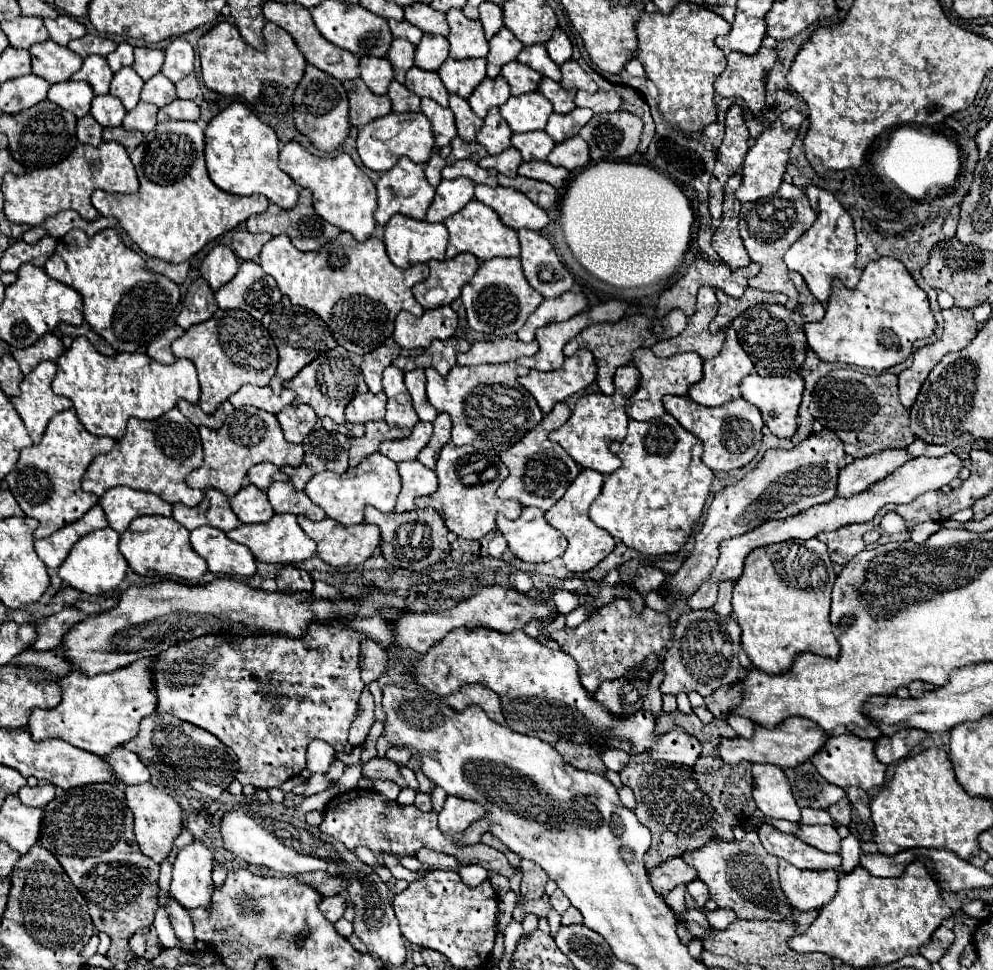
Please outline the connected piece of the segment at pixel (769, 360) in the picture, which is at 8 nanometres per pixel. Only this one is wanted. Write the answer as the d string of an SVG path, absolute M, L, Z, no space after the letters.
M789 273L791 281L795 283L799 291L799 305L789 311L783 305L755 305L747 309L743 315L733 319L733 327L737 331L737 337L741 341L741 347L747 351L747 355L755 363L755 371L763 377L767 375L789 375L797 373L805 361L805 351L807 351L807 341L803 333L803 325L809 321L821 321L825 315L823 303L819 303L807 289L803 277L799 273Z

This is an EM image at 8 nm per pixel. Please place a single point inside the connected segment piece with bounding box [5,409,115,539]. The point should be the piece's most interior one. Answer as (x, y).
(47, 480)

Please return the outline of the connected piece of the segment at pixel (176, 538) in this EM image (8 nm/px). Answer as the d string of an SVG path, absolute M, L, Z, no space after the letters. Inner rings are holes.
M143 515L139 519L133 519L129 529L121 535L119 551L127 559L129 567L141 575L147 575L147 571L155 571L159 575L177 575L187 581L197 581L207 571L207 563L191 549L189 531L173 517Z

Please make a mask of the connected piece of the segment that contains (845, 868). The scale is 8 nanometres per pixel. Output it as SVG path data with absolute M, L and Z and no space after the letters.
M849 833L845 839L843 839L843 845L841 845L841 857L843 857L843 863L839 867L841 873L849 873L853 871L857 865L859 865L859 855L861 855L861 847L859 847L859 841L853 833Z

